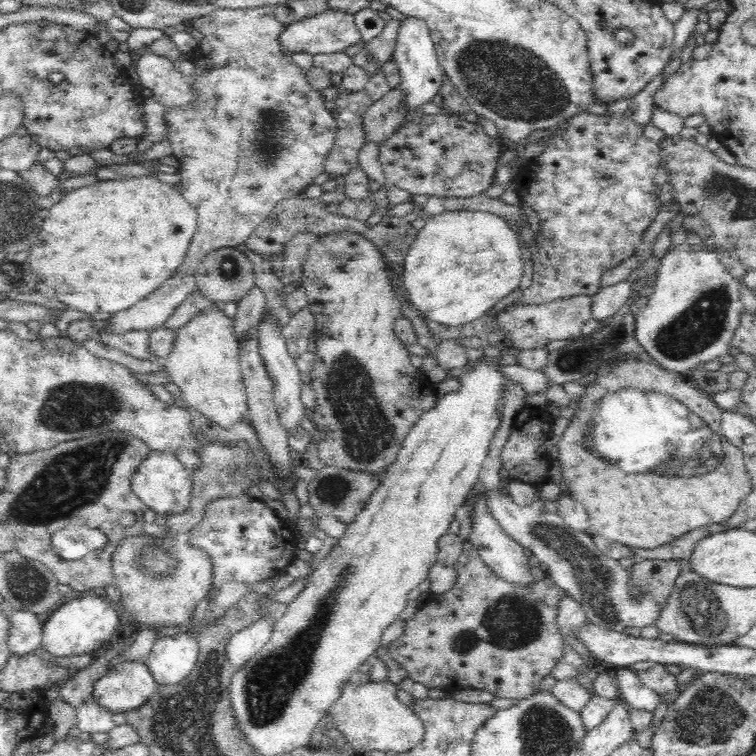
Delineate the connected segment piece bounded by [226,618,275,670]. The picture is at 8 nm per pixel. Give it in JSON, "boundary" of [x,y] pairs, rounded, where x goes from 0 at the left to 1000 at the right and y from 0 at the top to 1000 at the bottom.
{"boundary":[[[353,819],[325,828],[317,836],[310,837],[299,854],[299,872],[310,885],[317,885],[331,874],[356,848],[362,824]]]}

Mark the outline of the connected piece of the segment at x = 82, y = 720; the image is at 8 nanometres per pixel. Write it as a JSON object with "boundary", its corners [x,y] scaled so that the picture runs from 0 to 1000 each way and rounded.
{"boundary":[[[119,925],[106,931],[102,939],[102,962],[110,974],[127,971],[127,968],[144,970],[153,958],[148,954],[148,942]]]}

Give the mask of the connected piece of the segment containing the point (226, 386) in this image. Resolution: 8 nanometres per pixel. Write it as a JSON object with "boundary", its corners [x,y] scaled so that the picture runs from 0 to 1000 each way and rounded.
{"boundary":[[[290,407],[272,409],[234,438],[218,489],[238,513],[242,536],[257,540],[283,561],[303,566],[328,548],[328,525],[317,484],[317,452],[308,440],[310,423]]]}

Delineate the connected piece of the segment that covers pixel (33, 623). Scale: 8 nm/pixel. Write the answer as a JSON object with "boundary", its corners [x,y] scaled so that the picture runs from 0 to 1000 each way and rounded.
{"boundary":[[[17,807],[12,813],[9,852],[17,866],[33,868],[54,857],[57,816],[38,807]]]}

